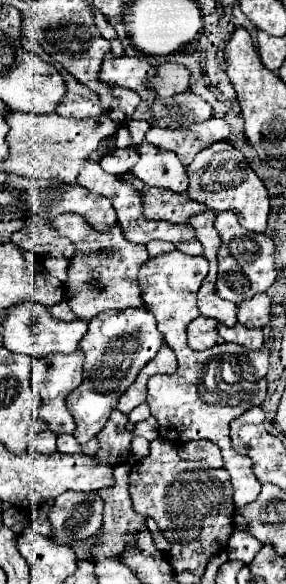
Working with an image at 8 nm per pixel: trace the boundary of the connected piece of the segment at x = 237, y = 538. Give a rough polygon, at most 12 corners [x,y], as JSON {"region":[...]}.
{"region":[[248,532],[230,536],[228,558],[250,564],[262,544]]}

